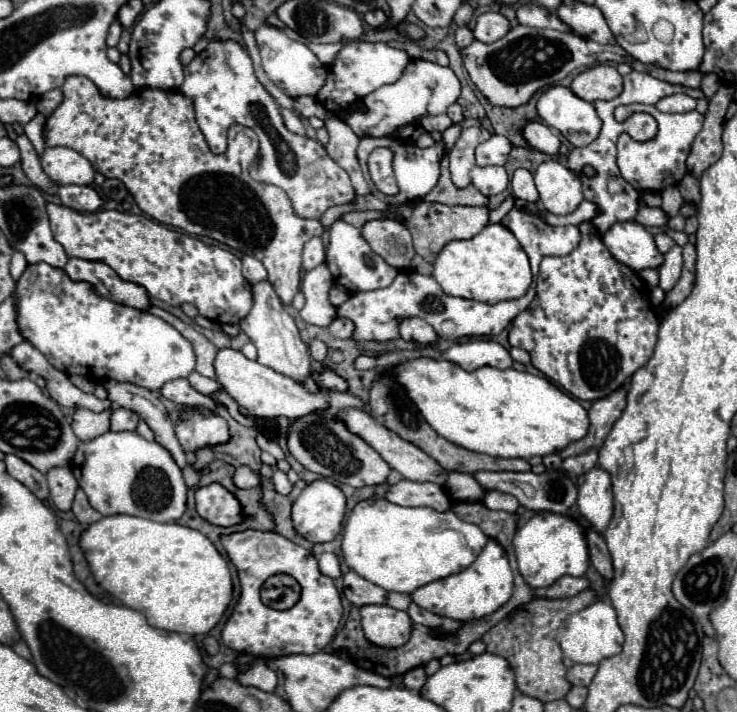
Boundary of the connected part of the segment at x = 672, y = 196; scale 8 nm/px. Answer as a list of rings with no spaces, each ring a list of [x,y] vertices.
[[[668,187],[668,191],[662,191],[662,205],[660,207],[670,217],[678,215],[678,209],[682,207],[682,203],[684,203],[684,197],[682,197],[682,193],[680,193],[678,187]]]

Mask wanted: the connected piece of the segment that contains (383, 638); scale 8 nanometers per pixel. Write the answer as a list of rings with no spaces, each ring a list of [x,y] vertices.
[[[364,605],[360,617],[366,639],[378,647],[402,647],[410,639],[412,621],[406,611],[388,605]]]

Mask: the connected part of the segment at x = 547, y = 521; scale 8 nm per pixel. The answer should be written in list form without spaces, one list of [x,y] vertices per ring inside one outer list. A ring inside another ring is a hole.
[[[538,513],[526,521],[514,537],[514,549],[518,559],[518,569],[530,587],[550,587],[556,579],[564,575],[584,577],[590,561],[590,551],[586,543],[586,529],[578,519],[558,513]]]

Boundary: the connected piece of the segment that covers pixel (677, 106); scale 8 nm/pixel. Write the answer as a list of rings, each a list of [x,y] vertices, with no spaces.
[[[678,93],[660,99],[660,103],[656,103],[656,109],[662,113],[686,113],[696,109],[696,99],[692,99],[686,93]]]

